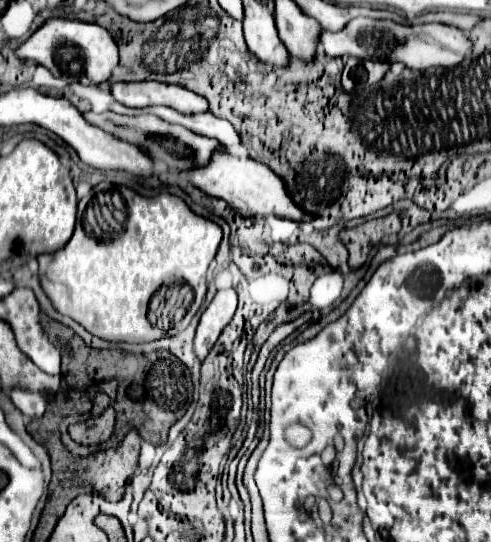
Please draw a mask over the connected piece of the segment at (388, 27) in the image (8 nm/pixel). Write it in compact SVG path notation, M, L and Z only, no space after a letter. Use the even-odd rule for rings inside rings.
M353 18L341 32L323 32L321 46L327 56L339 58L359 58L359 60L385 60L385 62L403 62L411 70L427 70L435 66L451 68L461 64L465 54L473 48L469 36L455 26L449 24L419 24L405 26L393 20L373 20L373 18ZM377 56L377 58L375 58Z

